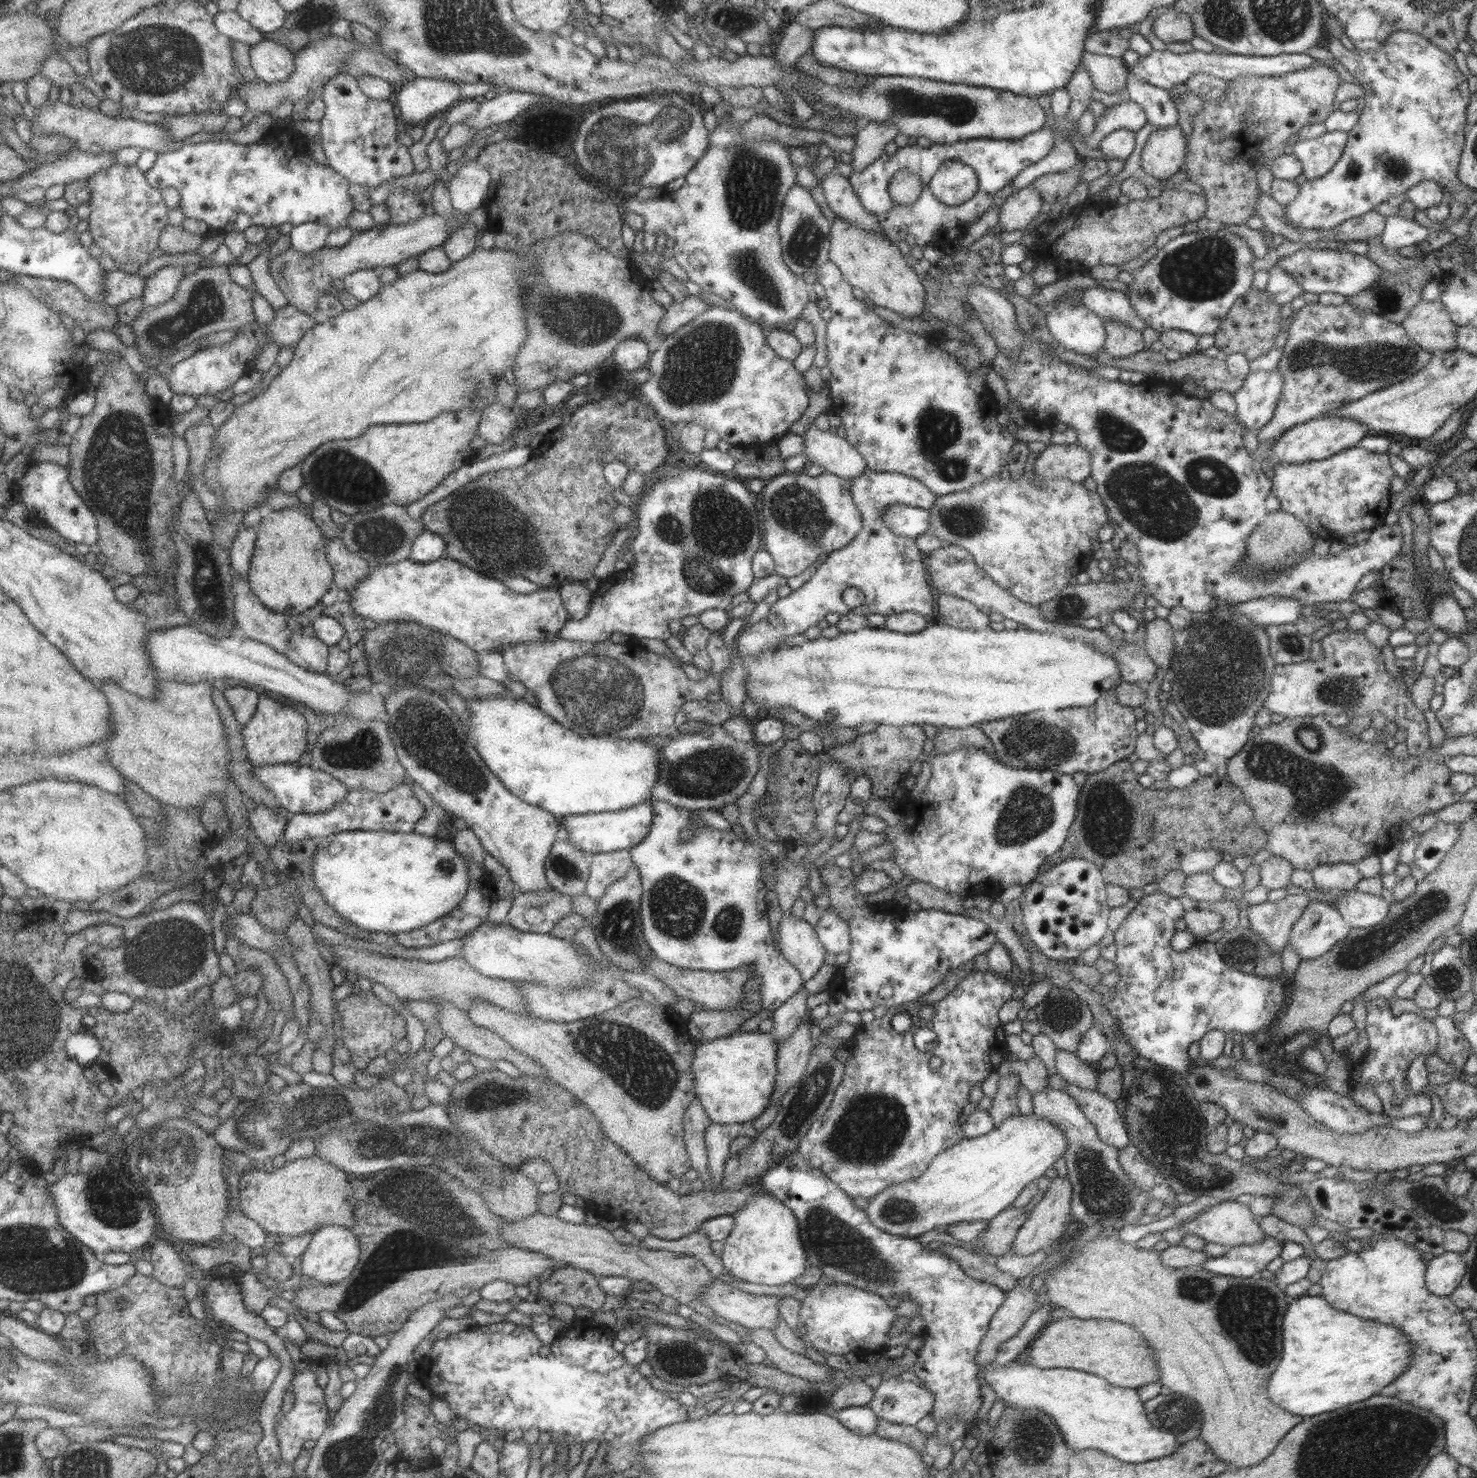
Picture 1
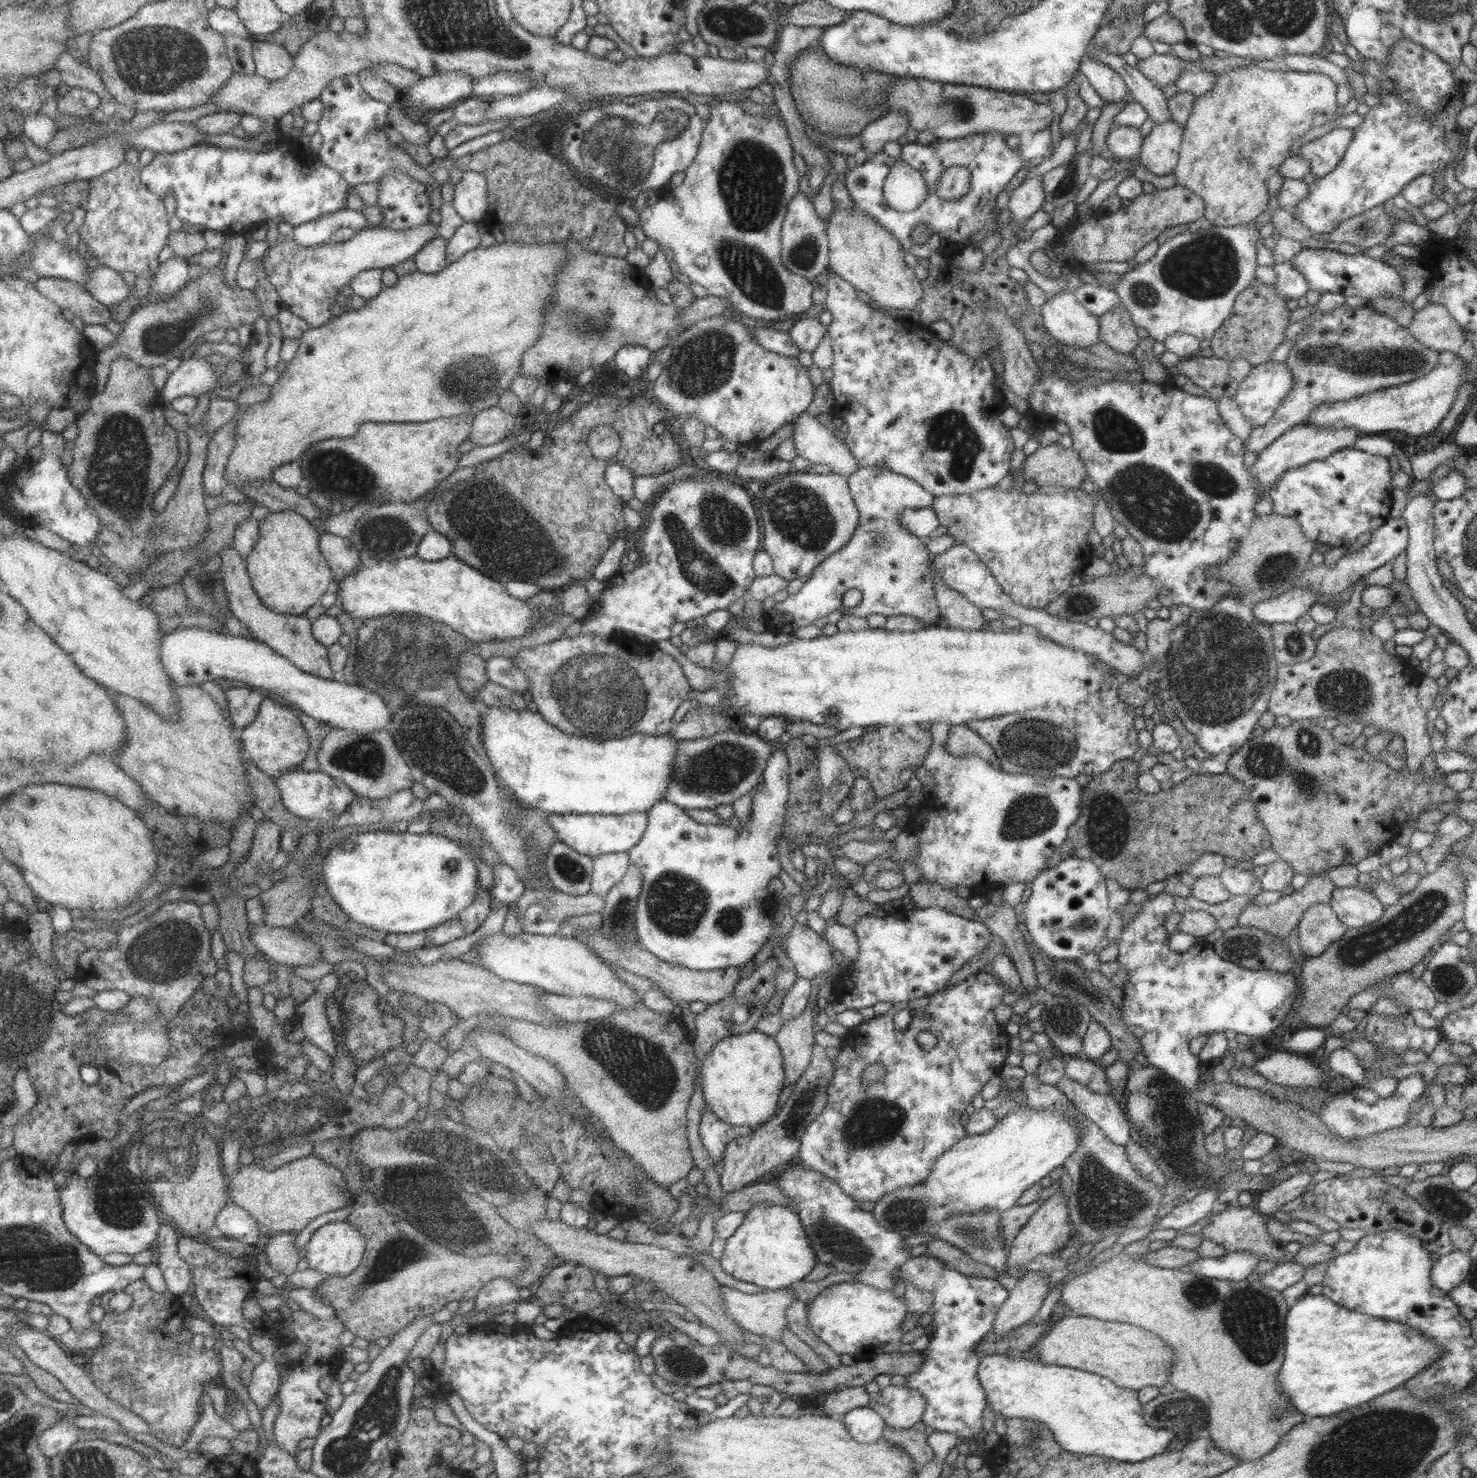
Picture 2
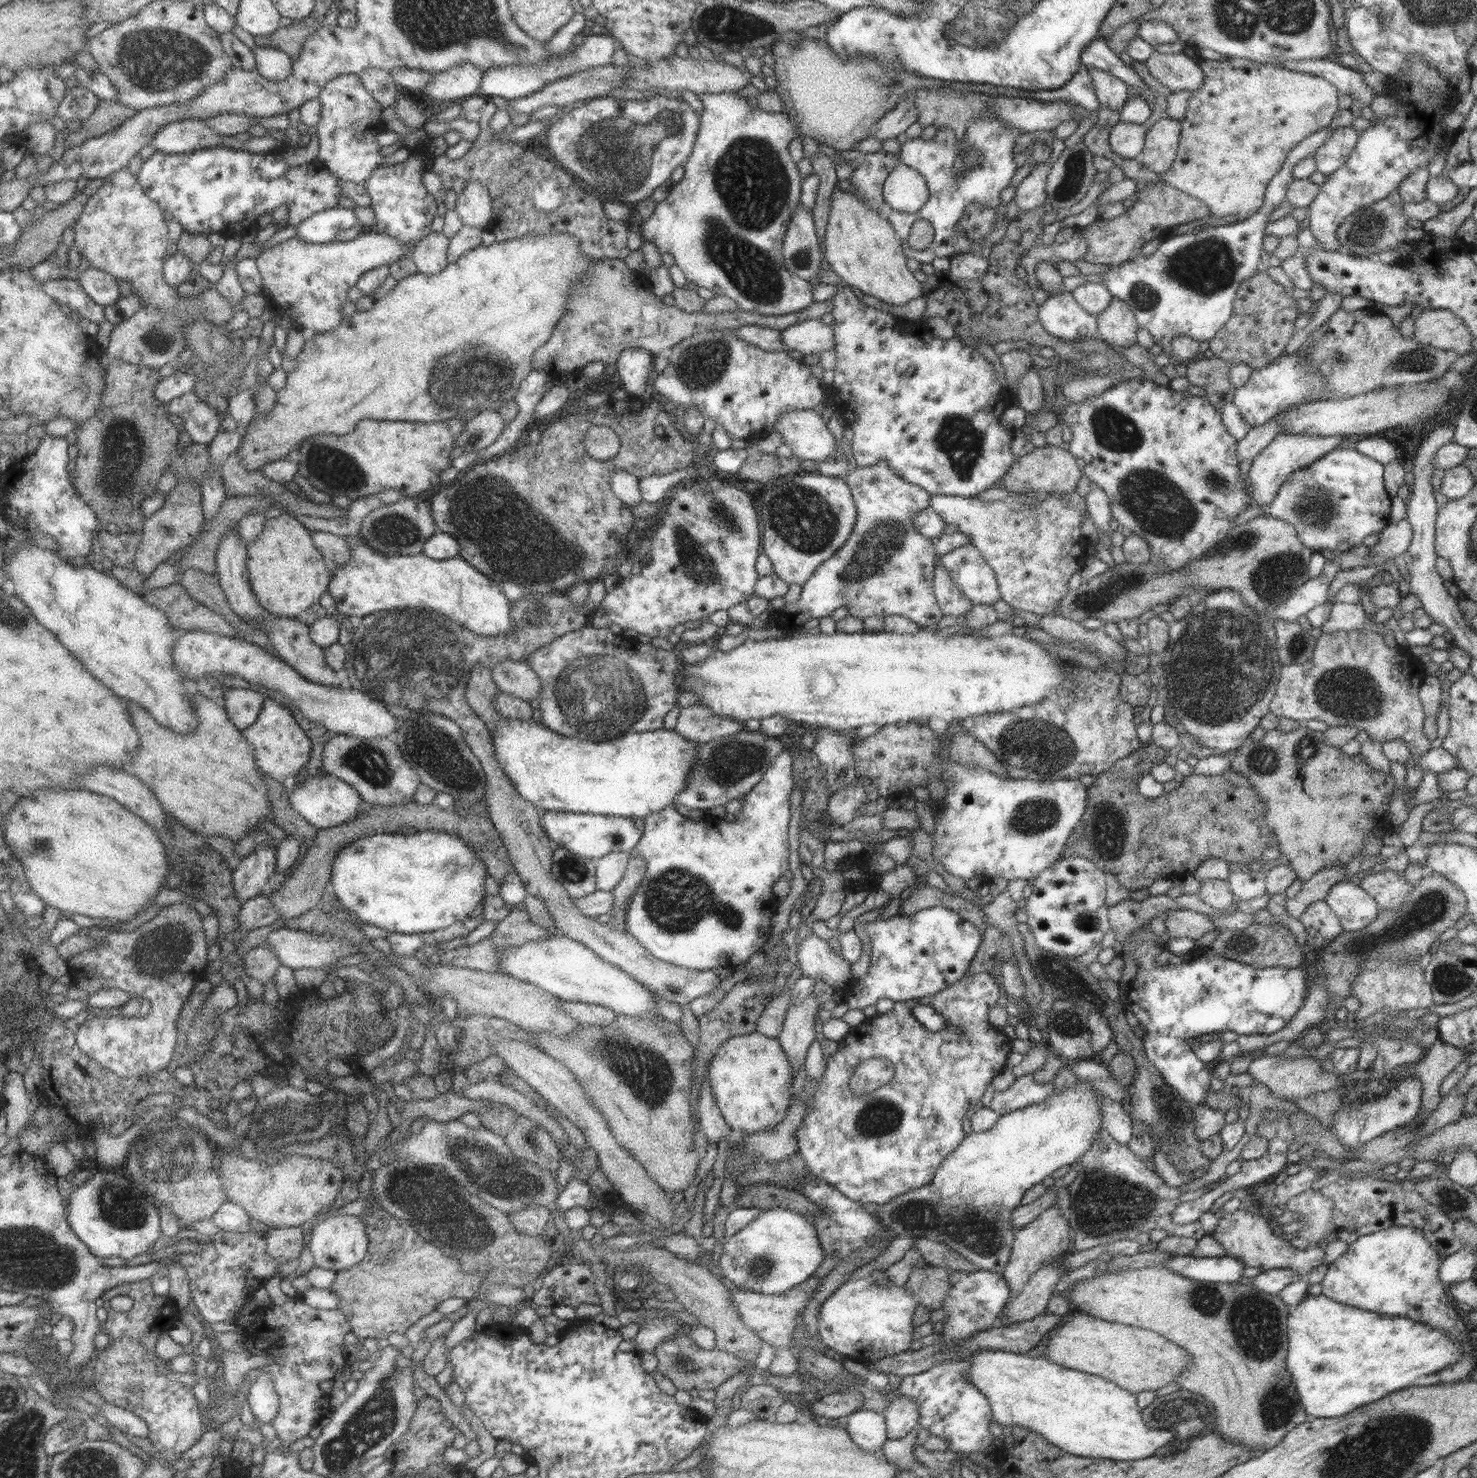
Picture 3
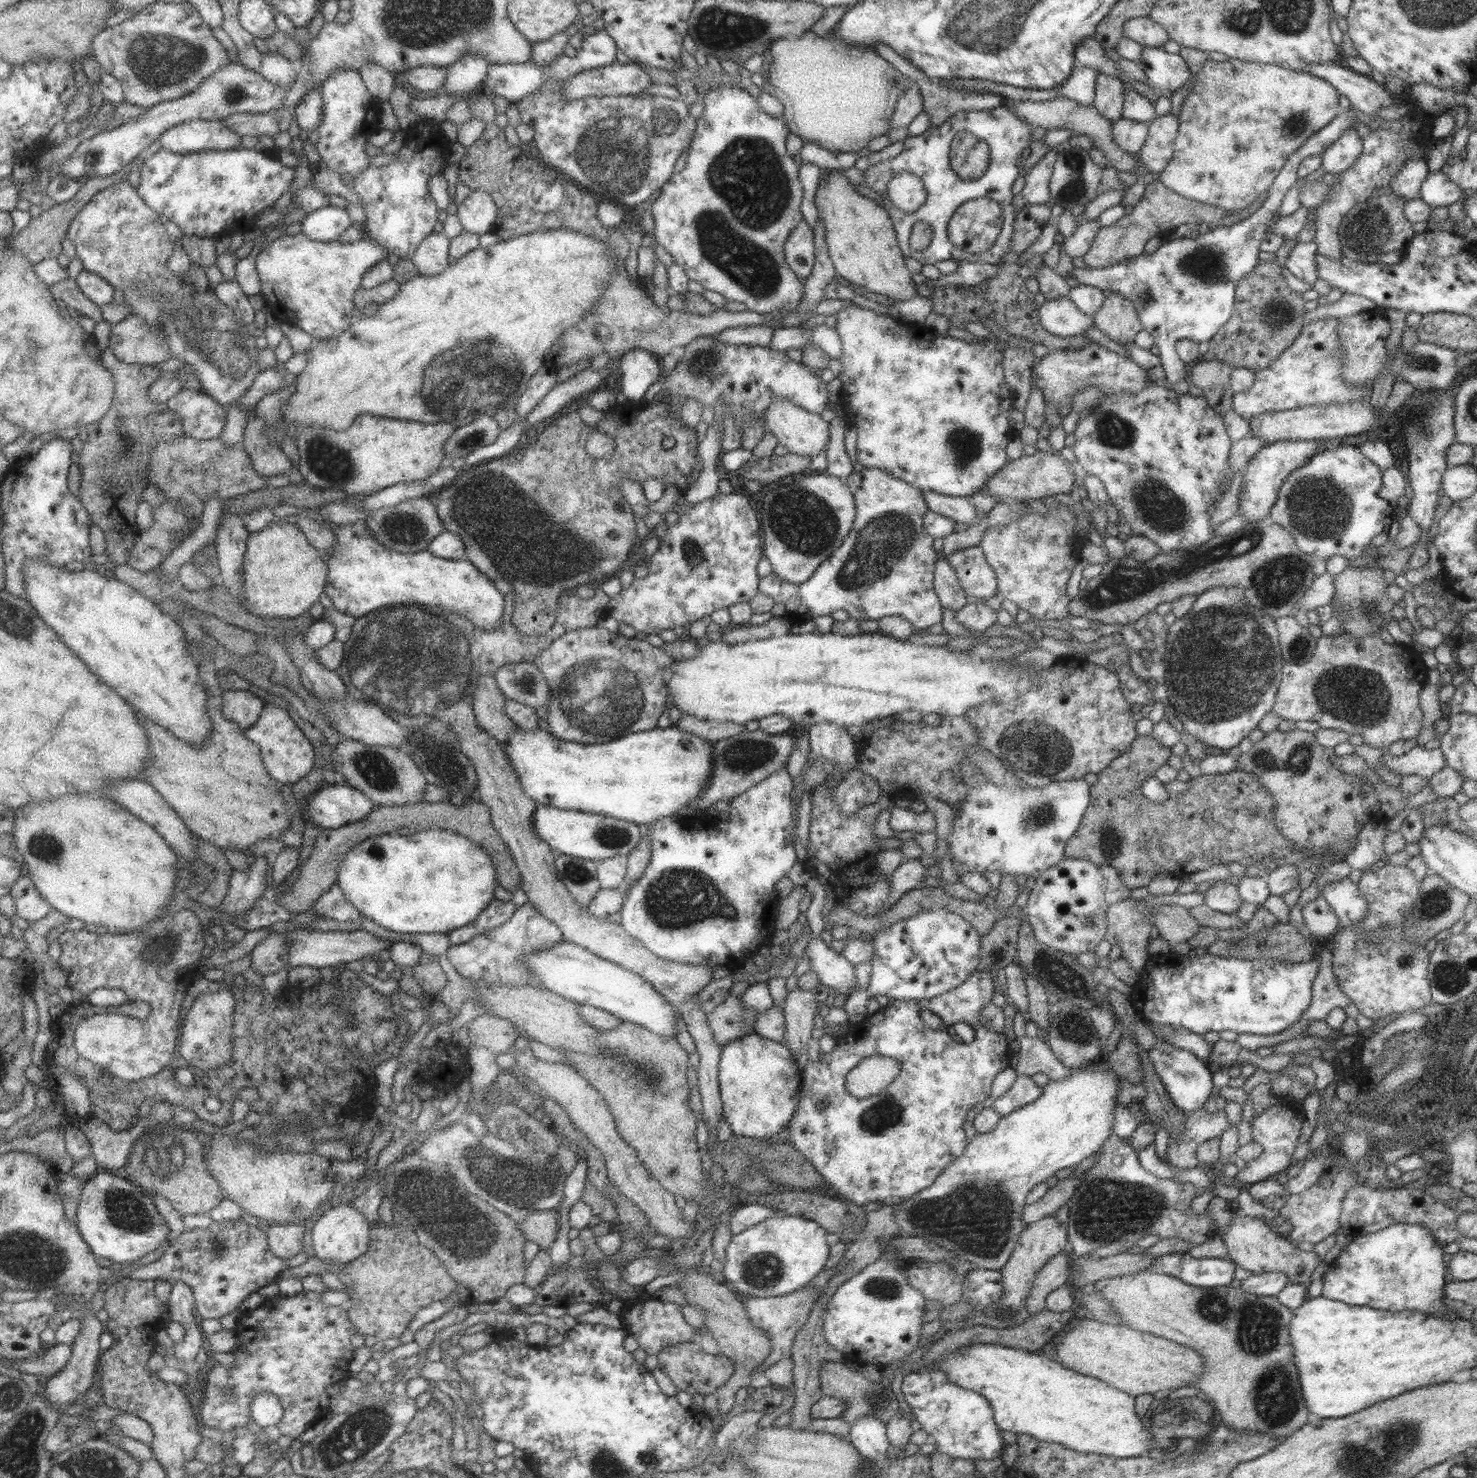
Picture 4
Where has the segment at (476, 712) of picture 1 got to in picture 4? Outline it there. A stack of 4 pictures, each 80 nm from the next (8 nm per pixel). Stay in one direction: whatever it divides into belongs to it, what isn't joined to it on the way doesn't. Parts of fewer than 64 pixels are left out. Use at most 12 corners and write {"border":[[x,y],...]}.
{"border":[[675,726],[597,744],[516,728],[536,804],[643,827],[706,786],[710,743]]}

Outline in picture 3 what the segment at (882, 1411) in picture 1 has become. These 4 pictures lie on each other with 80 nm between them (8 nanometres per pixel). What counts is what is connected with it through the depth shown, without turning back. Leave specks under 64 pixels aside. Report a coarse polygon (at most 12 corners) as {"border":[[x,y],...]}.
{"border":[[888,1393],[882,1416],[886,1438],[903,1438],[918,1428],[917,1403]]}

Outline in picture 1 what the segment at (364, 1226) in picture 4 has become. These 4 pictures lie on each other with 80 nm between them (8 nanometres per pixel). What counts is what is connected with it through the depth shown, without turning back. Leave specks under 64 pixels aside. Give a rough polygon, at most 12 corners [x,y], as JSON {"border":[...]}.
{"border":[[322,1226],[301,1255],[301,1272],[327,1284],[348,1279],[360,1241]]}

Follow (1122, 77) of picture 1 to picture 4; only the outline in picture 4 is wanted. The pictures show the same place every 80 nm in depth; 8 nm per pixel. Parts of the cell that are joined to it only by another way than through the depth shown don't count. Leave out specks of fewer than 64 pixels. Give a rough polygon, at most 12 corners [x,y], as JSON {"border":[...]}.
{"border":[[1099,73],[1092,107],[1110,121],[1121,117],[1126,83]]}

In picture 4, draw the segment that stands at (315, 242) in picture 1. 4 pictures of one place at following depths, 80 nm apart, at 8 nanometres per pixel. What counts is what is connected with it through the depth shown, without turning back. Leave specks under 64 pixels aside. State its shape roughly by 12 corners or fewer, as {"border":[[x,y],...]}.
{"border":[[344,206],[310,212],[301,222],[309,238],[339,241],[353,219]]}

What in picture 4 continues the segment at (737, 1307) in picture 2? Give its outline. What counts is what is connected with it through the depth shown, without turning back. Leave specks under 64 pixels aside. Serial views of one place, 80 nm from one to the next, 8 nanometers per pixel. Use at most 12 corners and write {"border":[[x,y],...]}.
{"border":[[821,1269],[803,1288],[769,1298],[739,1294],[771,1353],[767,1370],[790,1349],[813,1303],[838,1270]]}

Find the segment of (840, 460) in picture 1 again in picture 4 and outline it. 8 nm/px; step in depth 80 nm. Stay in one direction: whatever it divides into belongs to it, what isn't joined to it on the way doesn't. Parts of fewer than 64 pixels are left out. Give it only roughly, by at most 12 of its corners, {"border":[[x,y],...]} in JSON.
{"border":[[789,400],[763,414],[788,453],[811,459],[826,449],[828,424]]}

